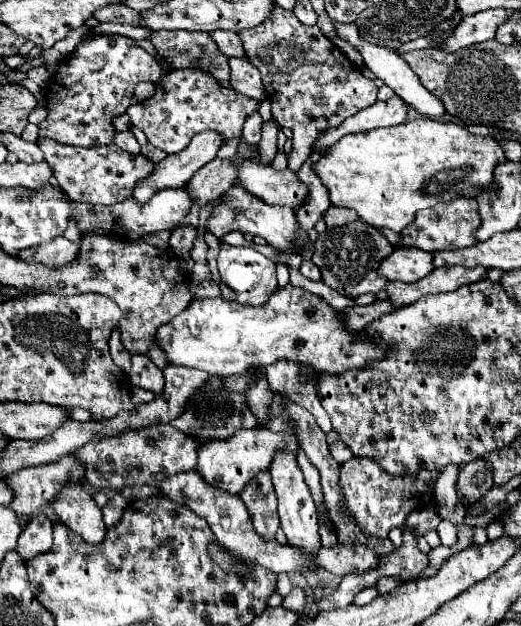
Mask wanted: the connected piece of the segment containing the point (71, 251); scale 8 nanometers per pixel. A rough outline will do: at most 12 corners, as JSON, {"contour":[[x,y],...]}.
{"contour":[[65,237],[19,251],[27,263],[57,267],[71,263],[79,251]]}

